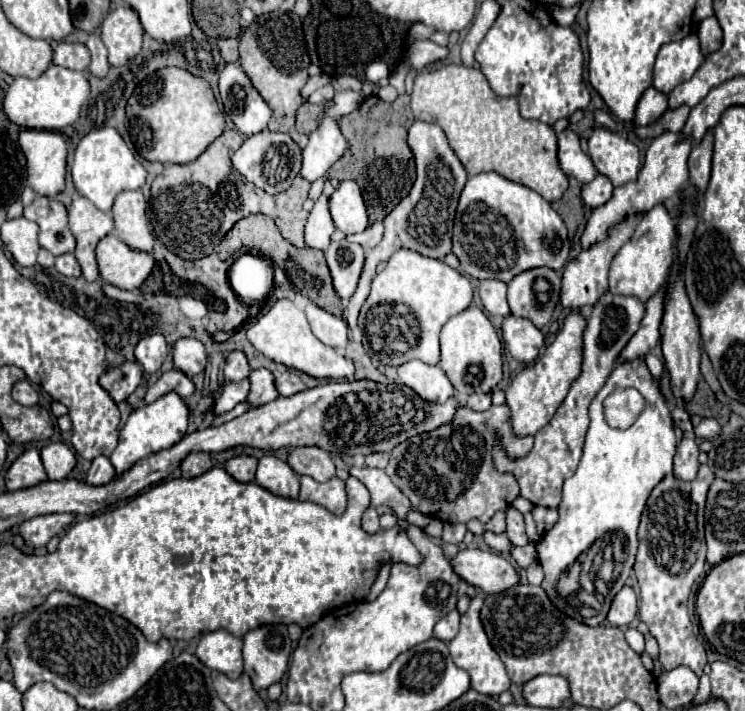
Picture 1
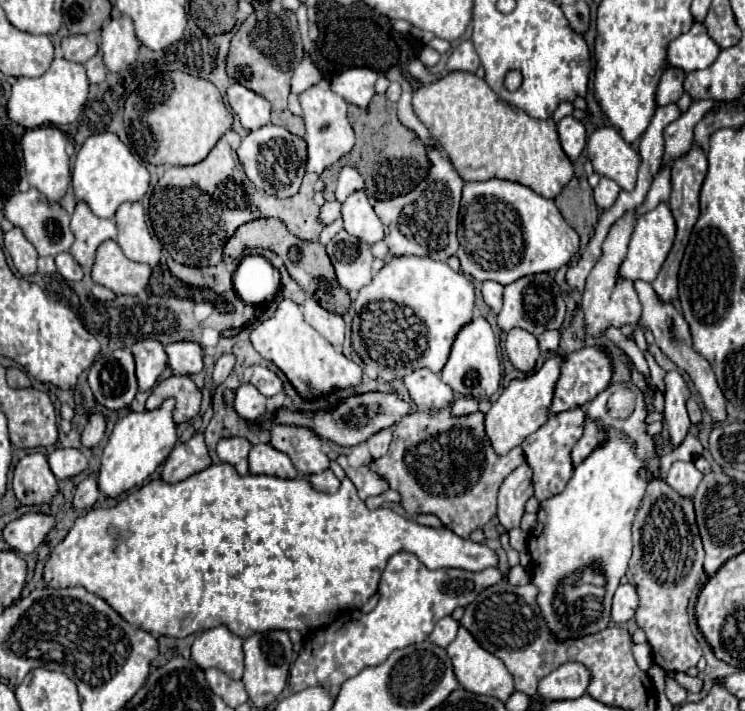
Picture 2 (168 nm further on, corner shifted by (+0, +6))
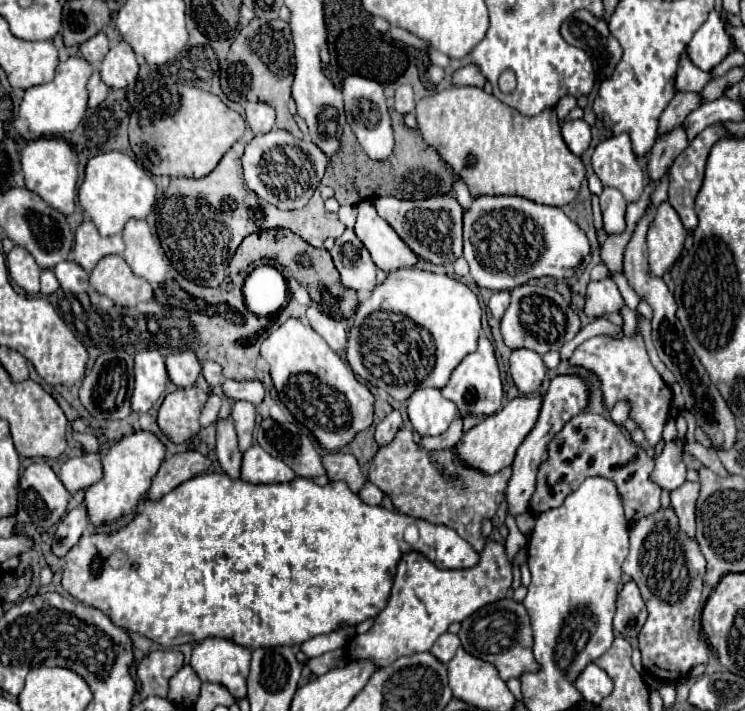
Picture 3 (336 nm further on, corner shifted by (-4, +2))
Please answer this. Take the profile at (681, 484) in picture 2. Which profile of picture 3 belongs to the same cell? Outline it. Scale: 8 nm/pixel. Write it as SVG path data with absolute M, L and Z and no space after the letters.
M684 482L678 490L674 490L672 496L672 508L680 520L680 528L684 528L686 536L692 536L694 540L694 532L696 532L696 524L694 524L694 504L698 498L698 482Z

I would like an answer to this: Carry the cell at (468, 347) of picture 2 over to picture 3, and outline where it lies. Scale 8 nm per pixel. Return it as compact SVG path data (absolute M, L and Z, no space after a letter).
M480 338L478 340L478 348L476 352L468 354L452 372L450 382L442 388L442 396L452 400L460 412L460 416L490 416L496 414L500 410L500 402L502 402L502 380L500 380L500 370L498 370L498 362L494 356L494 346L490 344L488 338Z

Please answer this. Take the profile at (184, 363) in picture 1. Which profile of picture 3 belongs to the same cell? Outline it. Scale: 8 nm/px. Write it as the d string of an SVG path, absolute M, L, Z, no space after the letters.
M184 350L184 352L176 352L176 354L166 356L168 378L178 388L192 386L196 382L196 378L200 376L200 370L202 370L202 366L192 350Z

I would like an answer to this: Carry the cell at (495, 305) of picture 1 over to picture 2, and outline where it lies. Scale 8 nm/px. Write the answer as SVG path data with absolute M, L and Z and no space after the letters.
M486 280L486 282L482 284L482 296L484 296L484 302L486 302L496 314L500 312L502 302L504 302L502 292L504 292L504 286L498 284L498 282L494 282L494 280Z

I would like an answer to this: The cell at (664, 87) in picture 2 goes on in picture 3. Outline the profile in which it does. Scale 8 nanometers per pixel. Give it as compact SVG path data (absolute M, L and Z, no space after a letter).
M686 50L680 56L680 64L678 64L678 76L676 76L676 90L682 92L700 92L712 78L724 76L728 70L724 68L722 72L714 70L710 74L706 74L704 70L696 68L696 64L692 64L692 60L688 58Z

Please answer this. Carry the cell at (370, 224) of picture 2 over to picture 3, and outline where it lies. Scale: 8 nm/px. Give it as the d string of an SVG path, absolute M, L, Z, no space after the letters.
M370 202L358 204L358 220L354 230L360 242L368 248L374 264L384 272L414 268L418 260L422 260L404 244L404 240L400 240L400 236L396 236L396 232L392 232L392 226L376 214Z

